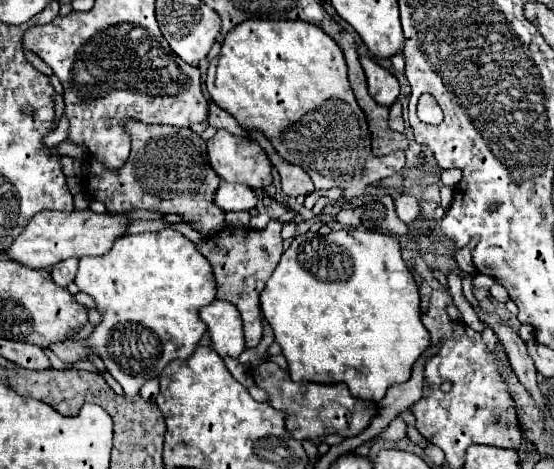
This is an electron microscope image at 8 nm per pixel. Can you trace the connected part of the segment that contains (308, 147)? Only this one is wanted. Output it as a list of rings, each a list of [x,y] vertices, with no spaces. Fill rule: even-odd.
[[[301,20],[237,24],[223,38],[215,84],[207,90],[239,126],[261,130],[285,162],[303,168],[315,188],[345,188],[343,200],[351,202],[381,180],[381,156],[373,154],[369,124],[347,80],[343,52],[321,28]]]

